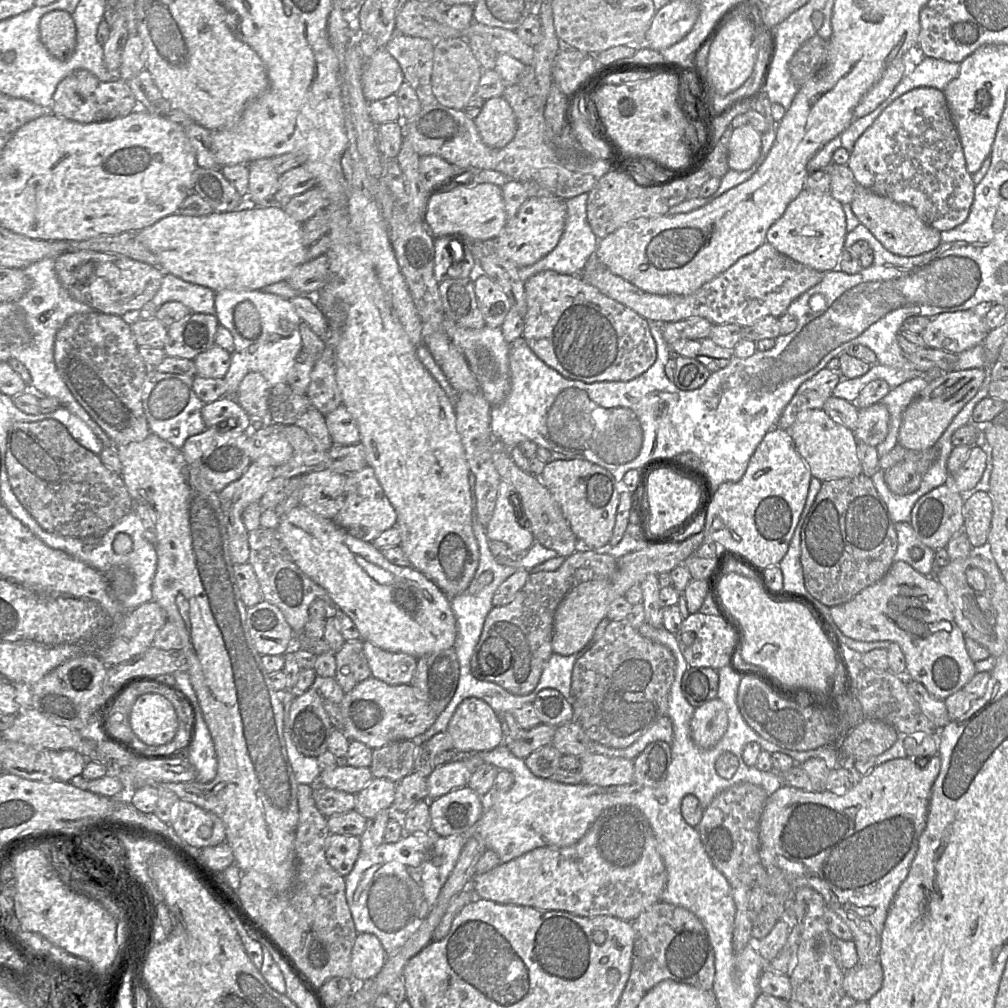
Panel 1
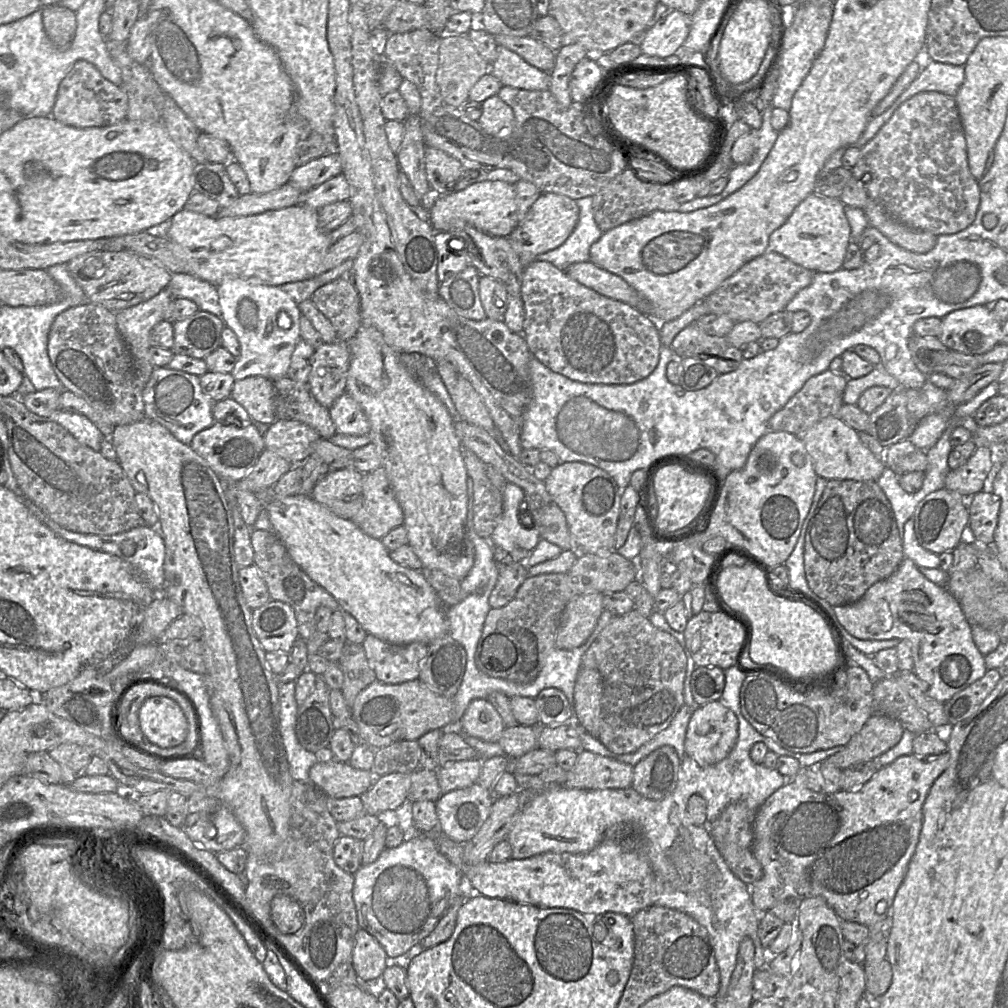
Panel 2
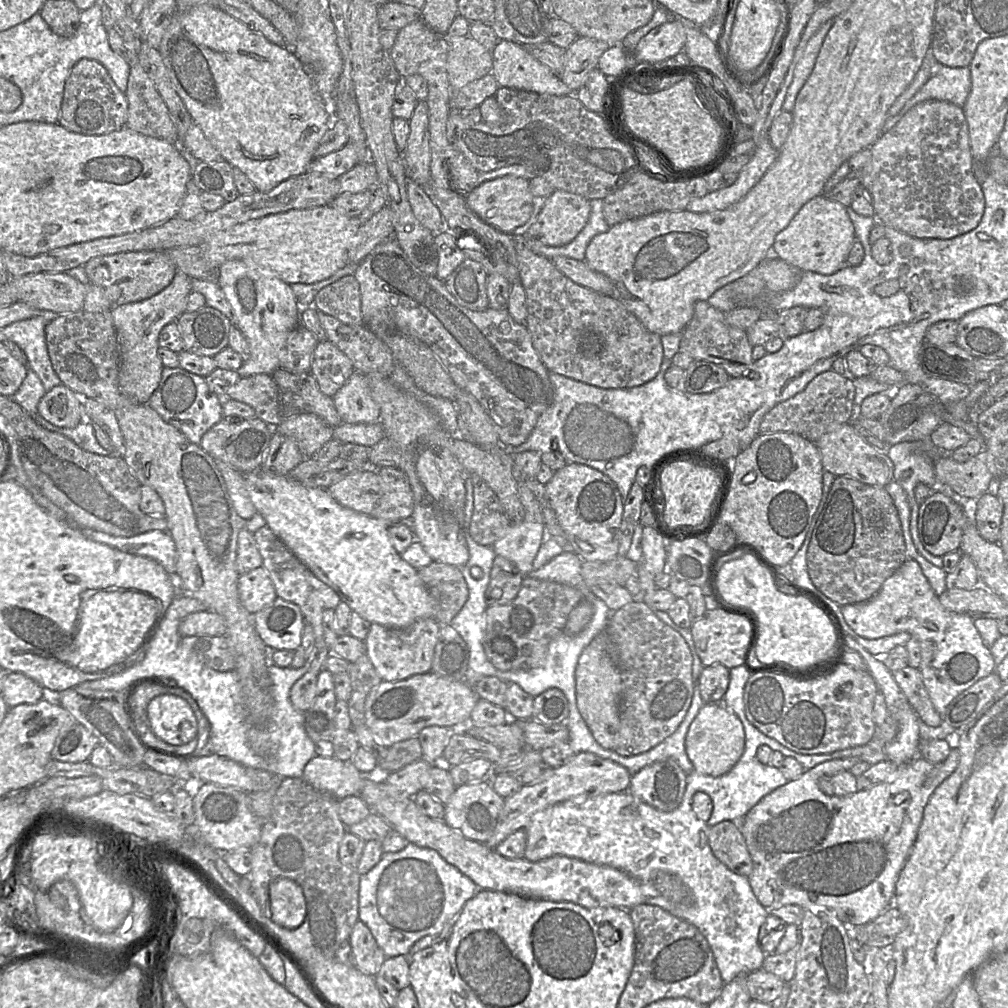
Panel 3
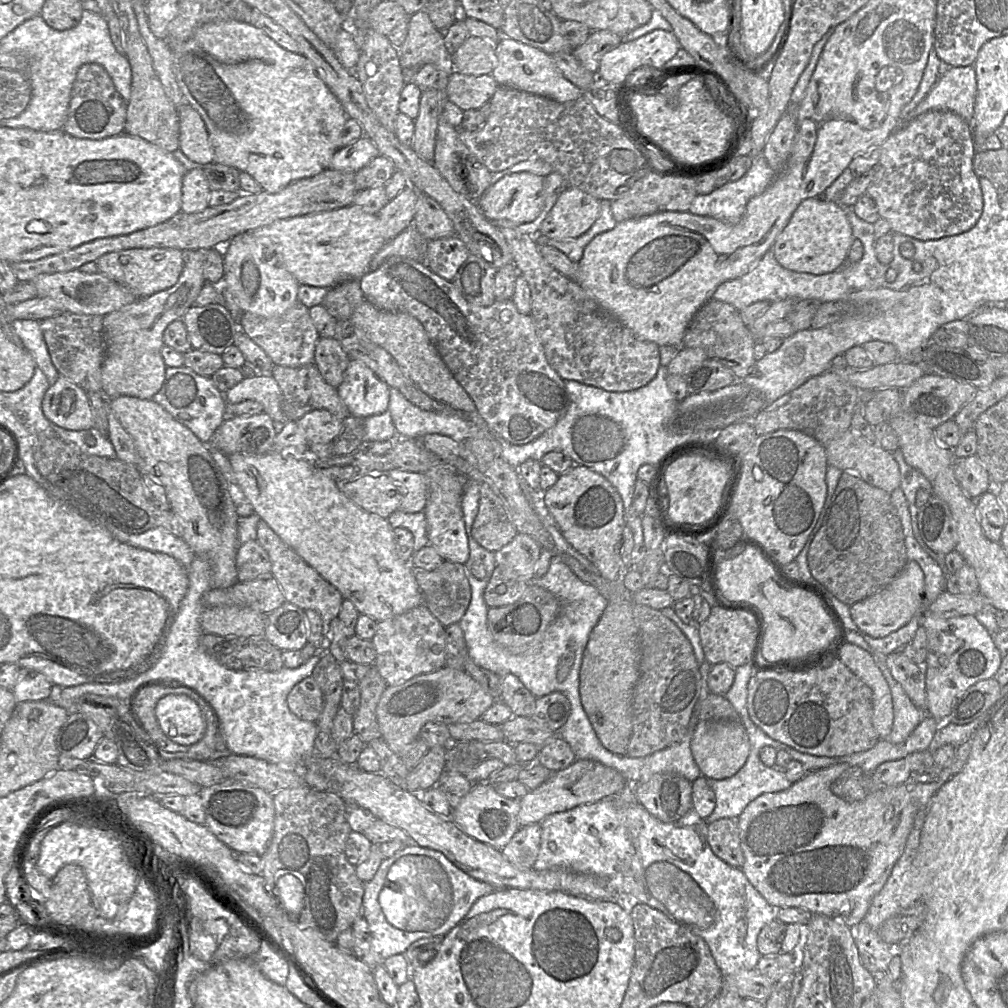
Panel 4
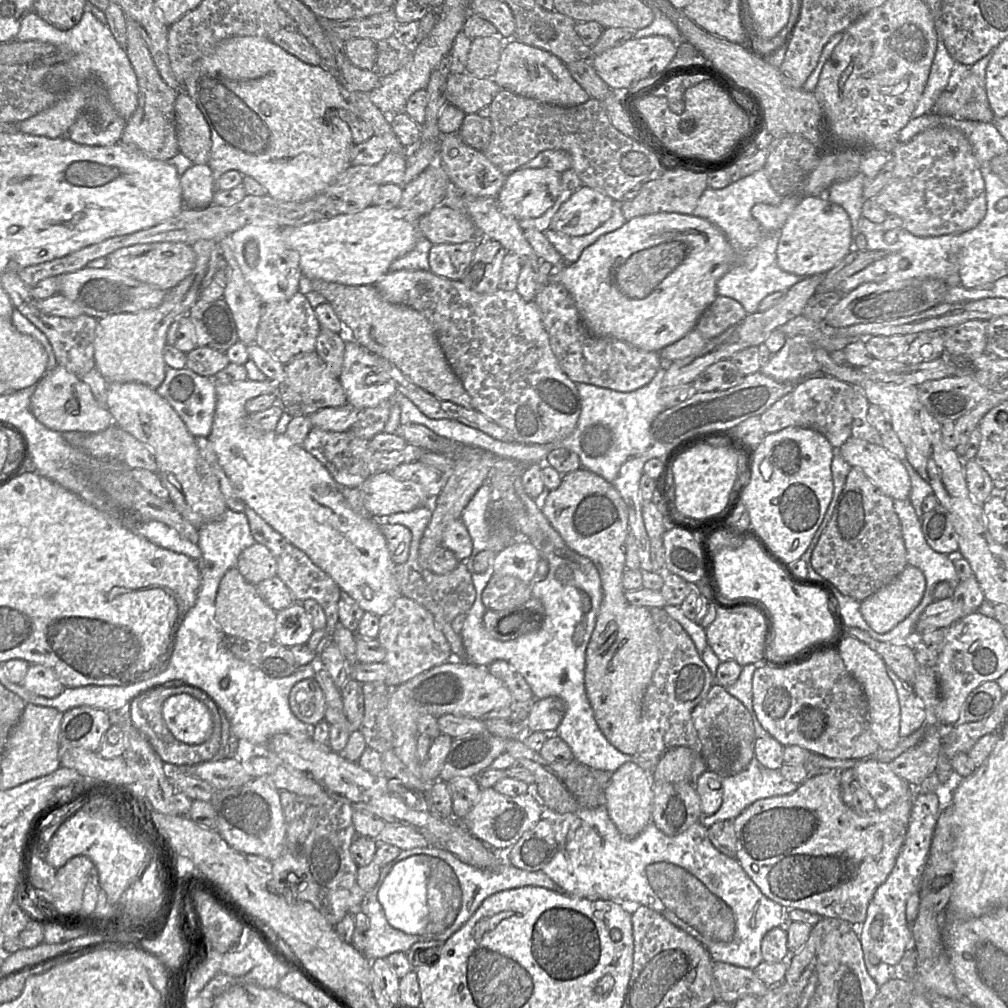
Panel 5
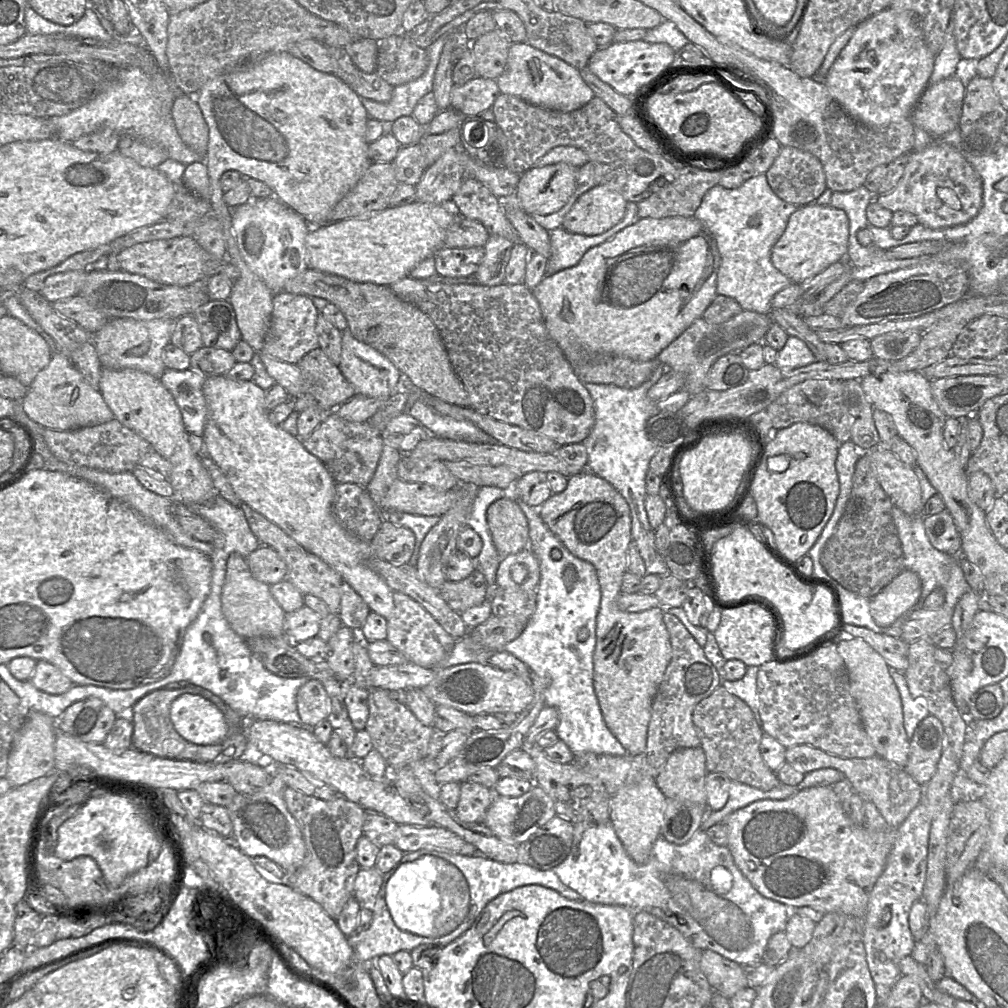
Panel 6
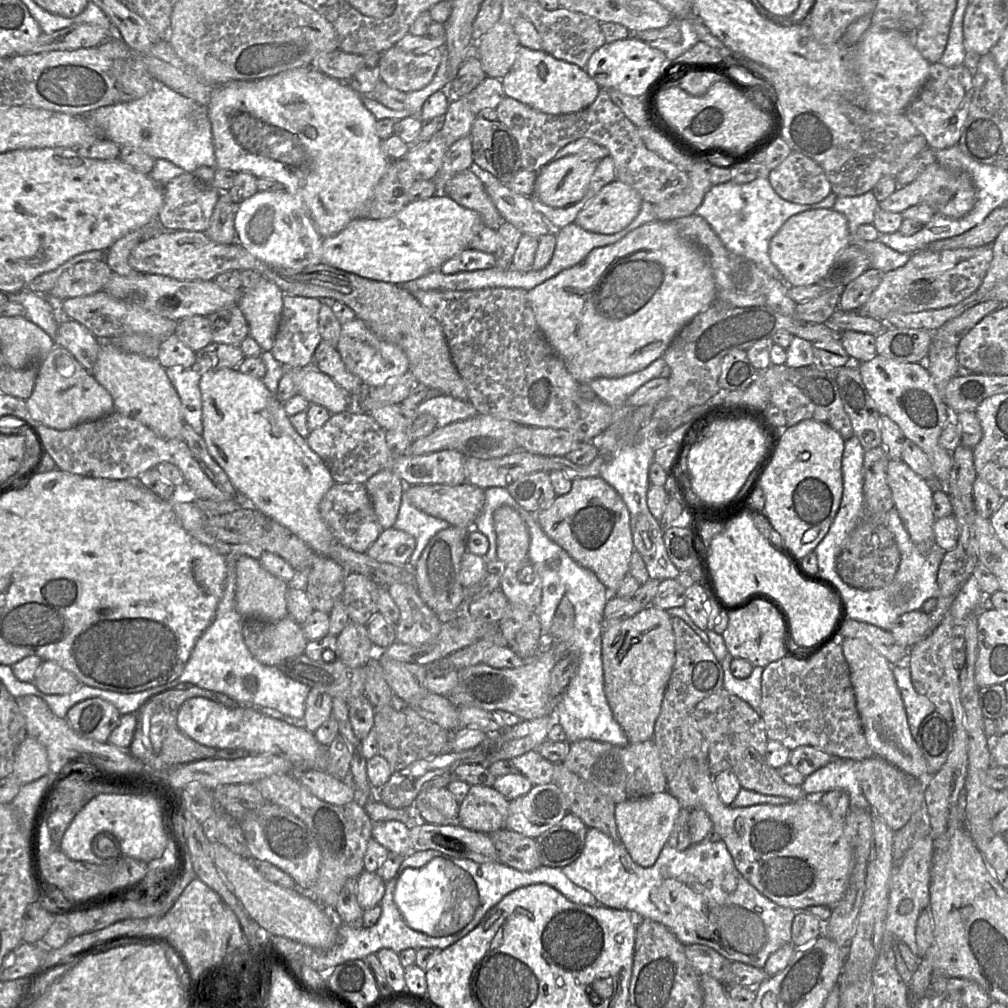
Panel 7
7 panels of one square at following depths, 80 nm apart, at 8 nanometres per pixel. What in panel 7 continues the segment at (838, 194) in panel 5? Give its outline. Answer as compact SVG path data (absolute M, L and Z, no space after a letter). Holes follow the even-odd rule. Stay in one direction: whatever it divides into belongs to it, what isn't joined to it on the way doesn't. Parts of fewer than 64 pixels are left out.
M871 191L859 196L838 196L832 209L843 214L849 233L857 233L859 226L873 224L879 202Z

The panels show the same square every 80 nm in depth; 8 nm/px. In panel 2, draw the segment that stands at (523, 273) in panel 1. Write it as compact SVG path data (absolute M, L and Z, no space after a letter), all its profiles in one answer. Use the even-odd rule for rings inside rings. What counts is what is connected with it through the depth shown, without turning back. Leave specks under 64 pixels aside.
M592 197L575 201L579 207L579 220L570 236L556 249L537 255L535 261L550 262L565 271L571 264L590 260L590 247L602 236L603 231L594 220Z

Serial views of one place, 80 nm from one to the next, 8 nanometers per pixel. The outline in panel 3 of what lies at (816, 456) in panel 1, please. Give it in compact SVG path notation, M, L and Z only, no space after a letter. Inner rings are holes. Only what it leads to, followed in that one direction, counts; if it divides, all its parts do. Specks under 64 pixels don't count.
M851 423L841 424L832 431L823 434L815 442L815 445L820 452L824 470L835 476L849 476L862 483L882 487L894 480L893 462L886 451L880 451L865 442Z

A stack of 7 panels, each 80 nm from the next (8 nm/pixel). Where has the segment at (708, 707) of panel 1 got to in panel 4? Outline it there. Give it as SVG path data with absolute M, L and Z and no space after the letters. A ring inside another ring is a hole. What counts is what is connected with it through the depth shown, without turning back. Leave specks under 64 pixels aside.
M699 721L690 742L693 758L702 776L708 779L726 779L735 775L746 763L750 753L748 733L741 721Z

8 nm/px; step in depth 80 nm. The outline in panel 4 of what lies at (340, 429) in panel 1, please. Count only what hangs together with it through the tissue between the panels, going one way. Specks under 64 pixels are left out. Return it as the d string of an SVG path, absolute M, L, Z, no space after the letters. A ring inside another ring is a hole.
M350 359L337 389L353 418L367 418L388 410L391 388L363 362Z

